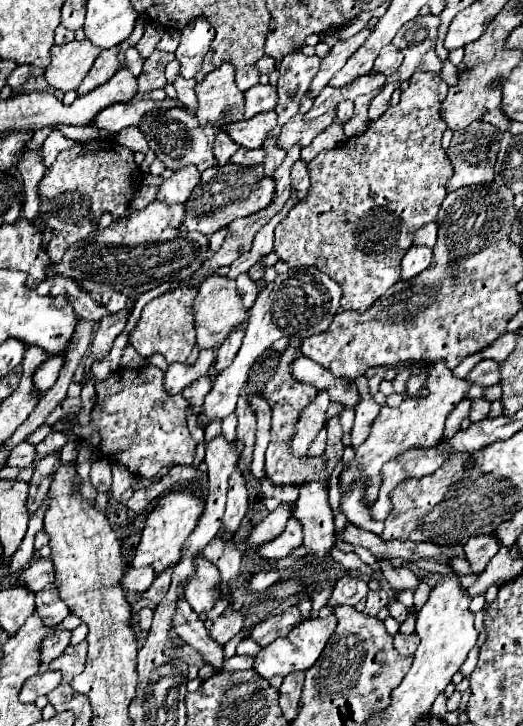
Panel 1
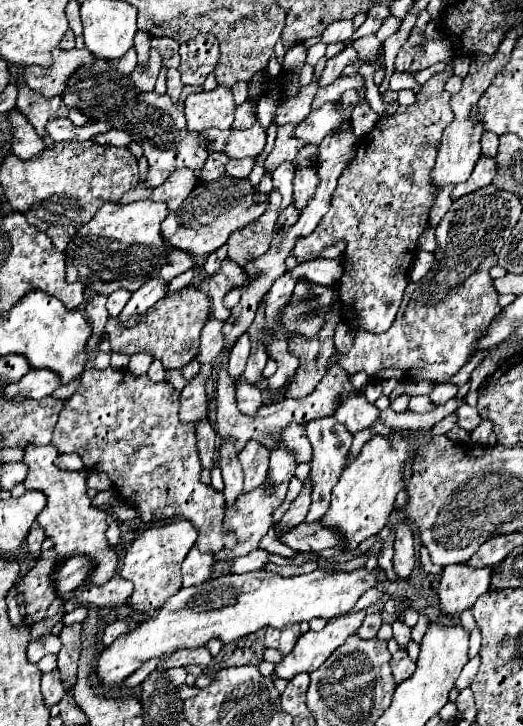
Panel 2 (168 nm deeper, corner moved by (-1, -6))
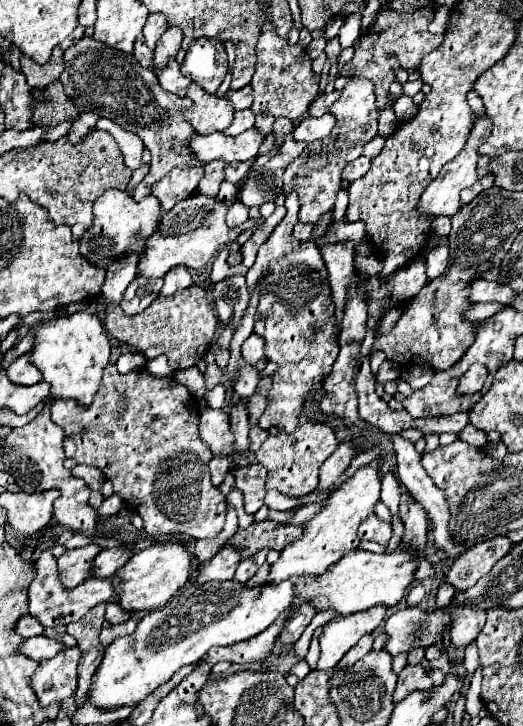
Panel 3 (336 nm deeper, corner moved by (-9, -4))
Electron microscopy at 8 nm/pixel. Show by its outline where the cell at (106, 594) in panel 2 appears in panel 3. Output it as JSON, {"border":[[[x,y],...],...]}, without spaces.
{"border":[[[45,549],[41,553],[35,565],[35,579],[29,585],[29,615],[39,619],[43,627],[57,627],[57,625],[69,625],[73,621],[79,621],[89,609],[93,609],[99,603],[107,603],[111,599],[113,599],[111,579],[91,577],[74,589],[65,589],[57,577],[57,563],[55,557],[51,555],[51,549]]]}

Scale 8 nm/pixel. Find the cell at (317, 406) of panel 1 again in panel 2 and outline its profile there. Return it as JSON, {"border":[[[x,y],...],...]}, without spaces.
{"border":[[[273,449],[271,455],[269,455],[269,471],[267,471],[267,477],[265,477],[265,483],[259,485],[257,489],[249,491],[249,493],[243,493],[239,499],[237,499],[237,505],[235,509],[227,509],[225,511],[225,521],[229,521],[229,529],[233,529],[237,533],[237,547],[231,549],[231,551],[225,551],[225,553],[217,553],[215,561],[223,561],[223,559],[235,559],[235,557],[241,557],[241,555],[247,555],[249,551],[257,549],[261,537],[269,531],[269,527],[273,525],[273,511],[283,503],[285,499],[285,493],[287,493],[287,485],[289,485],[289,479],[293,477],[297,469],[297,459],[295,459],[295,453],[289,451],[289,449]]]}

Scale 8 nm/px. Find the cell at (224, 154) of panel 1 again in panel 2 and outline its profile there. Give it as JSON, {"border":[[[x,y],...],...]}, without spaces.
{"border":[[[219,151],[209,153],[209,157],[205,161],[205,167],[201,171],[197,171],[197,177],[203,179],[203,181],[213,181],[213,179],[221,177],[225,173],[227,161],[229,161],[229,157],[225,153],[219,153]]]}

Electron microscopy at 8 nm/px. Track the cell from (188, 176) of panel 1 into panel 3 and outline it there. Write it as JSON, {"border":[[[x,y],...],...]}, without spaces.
{"border":[[[177,167],[153,185],[153,195],[159,199],[163,211],[173,209],[175,203],[191,197],[203,177],[203,167]]]}

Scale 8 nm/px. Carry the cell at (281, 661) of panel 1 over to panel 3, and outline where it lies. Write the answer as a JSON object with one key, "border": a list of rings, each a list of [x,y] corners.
{"border":[[[375,605],[355,615],[335,617],[327,625],[323,625],[323,633],[319,637],[321,643],[319,669],[331,671],[363,635],[369,635],[379,627],[379,623],[385,619],[385,613],[387,613],[385,605]]]}

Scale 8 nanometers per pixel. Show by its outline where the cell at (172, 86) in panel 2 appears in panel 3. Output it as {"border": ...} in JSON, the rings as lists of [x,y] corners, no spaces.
{"border":[[[170,58],[163,69],[154,69],[154,71],[165,91],[185,97],[185,89],[191,84],[191,80],[181,73],[180,65],[174,59]]]}

